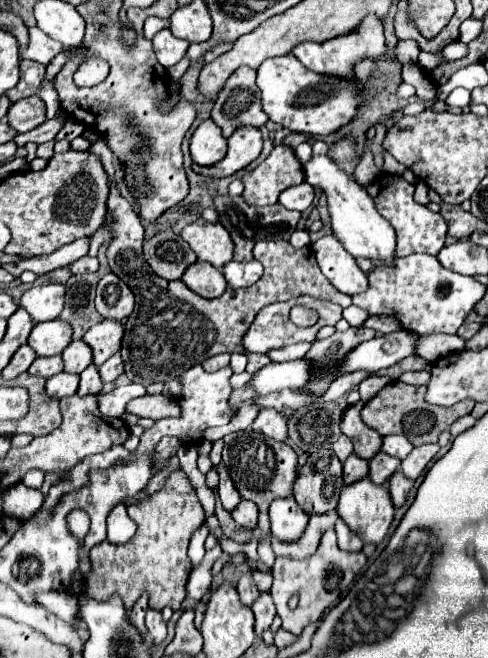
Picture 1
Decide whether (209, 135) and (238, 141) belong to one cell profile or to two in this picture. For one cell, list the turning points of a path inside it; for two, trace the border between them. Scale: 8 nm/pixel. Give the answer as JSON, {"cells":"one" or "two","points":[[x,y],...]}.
{"cells":"two","points":[[194,164],[211,167],[212,165],[215,165],[218,161],[224,159],[225,154],[228,150],[227,138]]}

